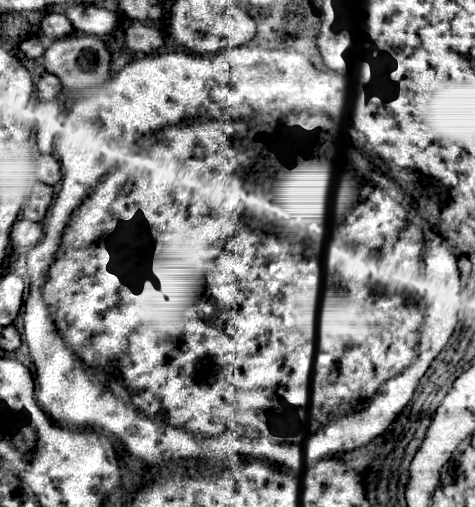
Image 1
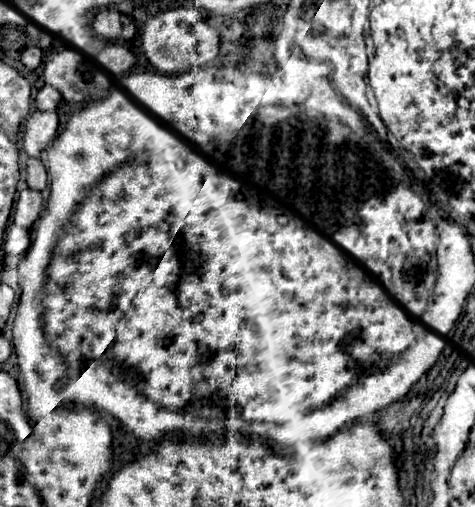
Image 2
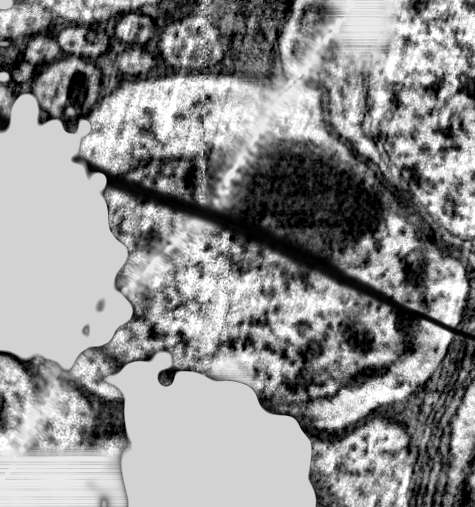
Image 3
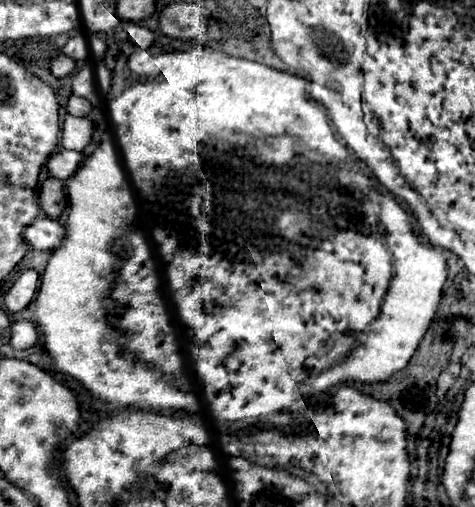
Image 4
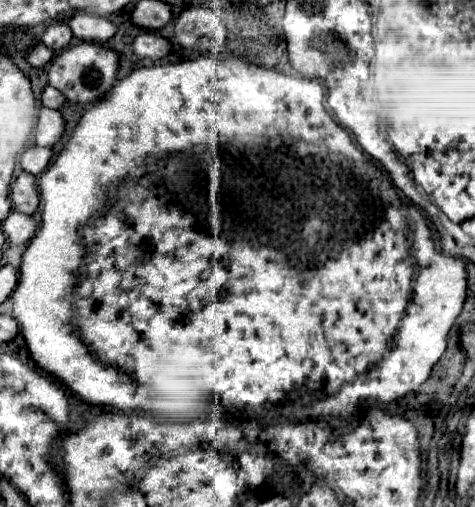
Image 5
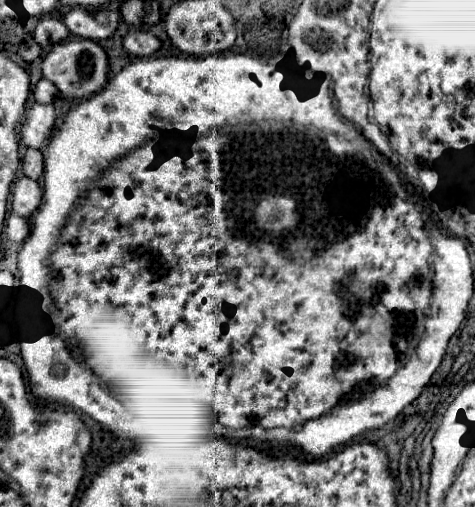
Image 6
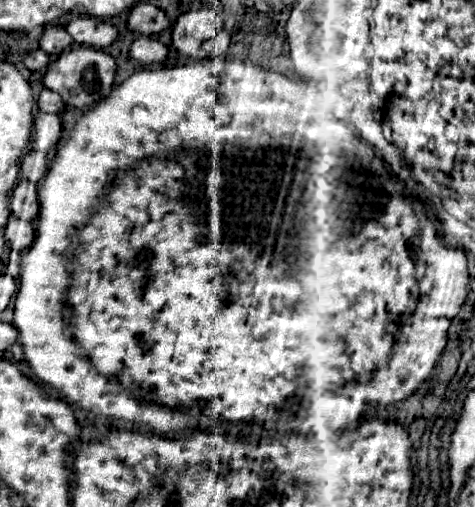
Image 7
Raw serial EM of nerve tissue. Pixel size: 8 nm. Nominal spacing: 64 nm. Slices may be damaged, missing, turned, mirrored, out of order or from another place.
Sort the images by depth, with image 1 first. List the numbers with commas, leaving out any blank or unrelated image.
1, 2, 6, 3, 7, 5, 4

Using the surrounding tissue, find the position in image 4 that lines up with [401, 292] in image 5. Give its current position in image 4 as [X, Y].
[383, 283]

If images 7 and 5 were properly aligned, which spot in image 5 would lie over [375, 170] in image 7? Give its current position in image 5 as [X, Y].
[375, 176]

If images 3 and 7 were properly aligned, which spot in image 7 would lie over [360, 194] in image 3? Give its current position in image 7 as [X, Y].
[367, 173]

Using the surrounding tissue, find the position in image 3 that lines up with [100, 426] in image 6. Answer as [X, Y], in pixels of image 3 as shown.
[109, 410]

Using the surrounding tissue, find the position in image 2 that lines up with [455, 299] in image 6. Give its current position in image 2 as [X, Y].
[453, 288]

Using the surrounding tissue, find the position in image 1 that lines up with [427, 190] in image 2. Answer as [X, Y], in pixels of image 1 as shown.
[410, 199]

